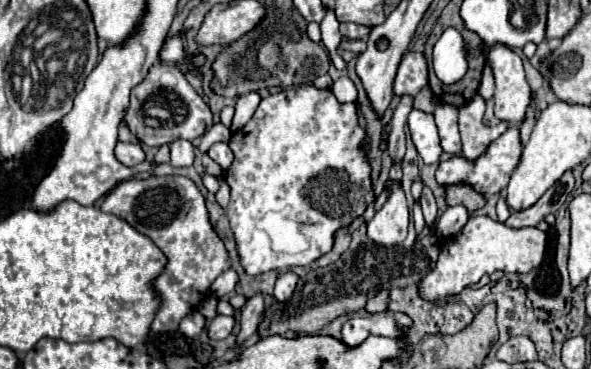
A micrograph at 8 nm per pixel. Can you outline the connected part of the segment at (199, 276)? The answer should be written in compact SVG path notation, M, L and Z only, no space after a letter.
M150 176L146 180L120 182L112 192L106 194L100 210L126 220L164 252L168 262L160 276L152 280L152 288L158 292L160 306L150 330L156 334L176 332L180 320L196 310L206 298L214 278L230 268L228 252L210 224L204 196L196 184L184 176Z

